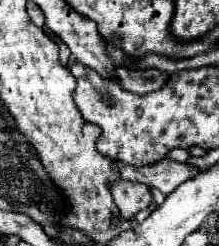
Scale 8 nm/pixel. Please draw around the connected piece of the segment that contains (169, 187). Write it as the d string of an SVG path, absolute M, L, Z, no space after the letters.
M162 159L156 165L148 165L144 169L132 169L132 165L120 165L120 161L116 161L122 179L126 181L138 181L144 183L148 187L156 187L160 189L164 195L170 195L180 183L196 177L200 173L198 167L188 165L188 163L178 163L172 159Z

